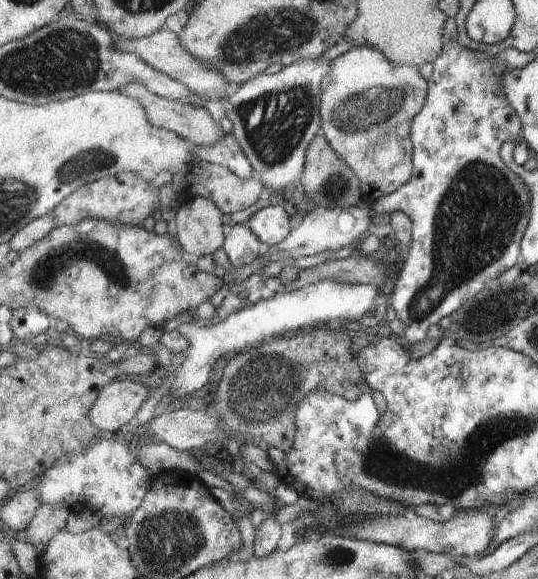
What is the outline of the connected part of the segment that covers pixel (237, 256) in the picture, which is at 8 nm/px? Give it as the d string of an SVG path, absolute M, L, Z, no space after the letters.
M236 224L226 234L224 249L234 267L250 265L265 252L266 246L247 225Z

